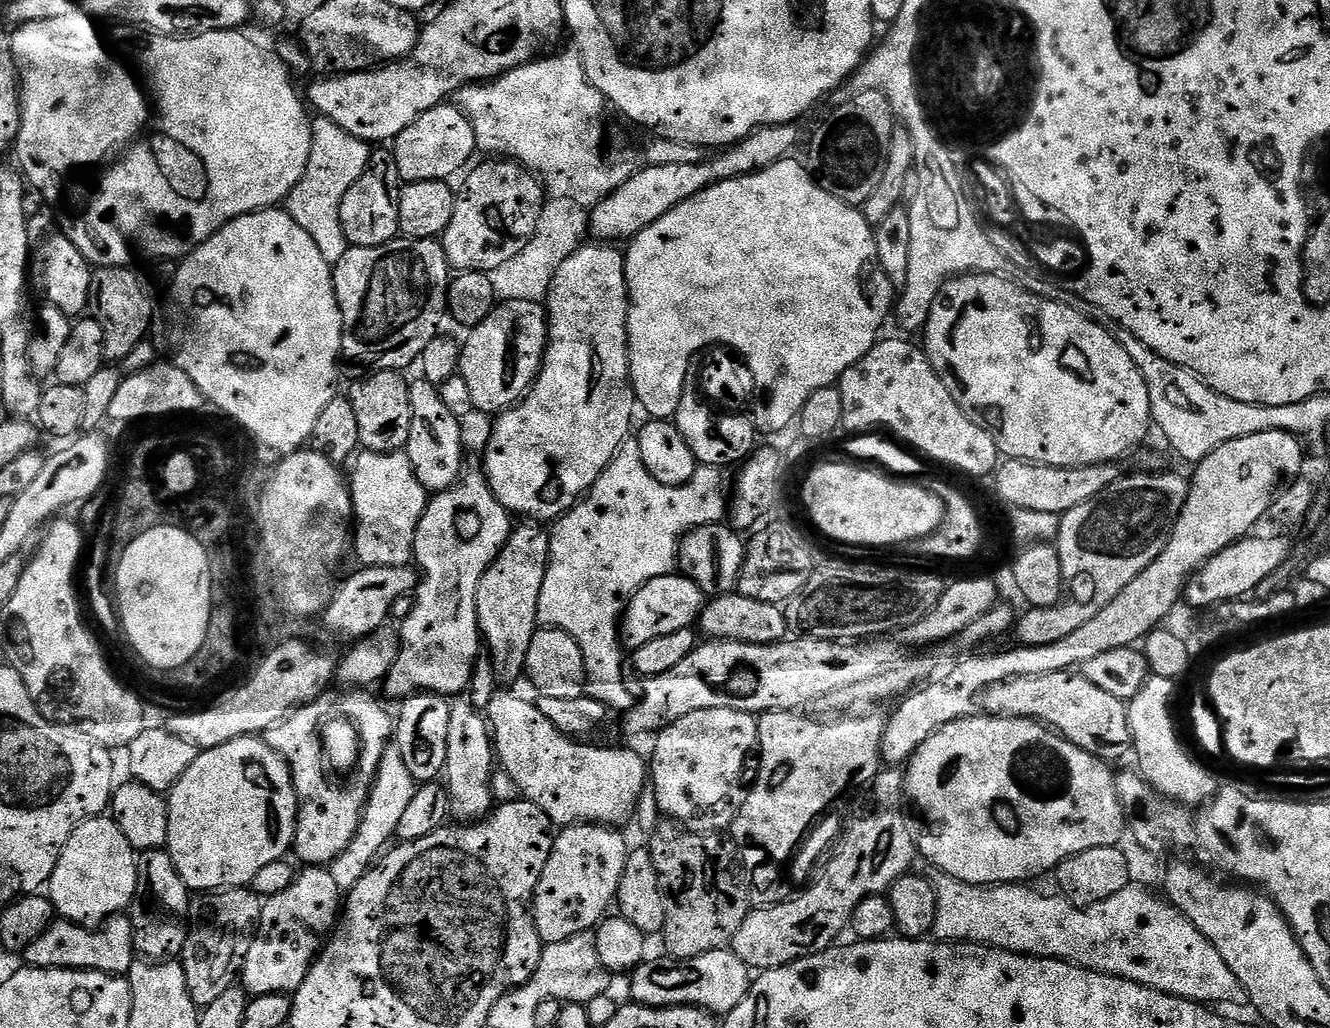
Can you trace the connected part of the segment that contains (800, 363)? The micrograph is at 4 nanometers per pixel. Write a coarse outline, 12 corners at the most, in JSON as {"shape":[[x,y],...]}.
{"shape":[[796,158],[632,237],[628,369],[671,421],[706,348],[757,433],[881,339],[874,226]]}

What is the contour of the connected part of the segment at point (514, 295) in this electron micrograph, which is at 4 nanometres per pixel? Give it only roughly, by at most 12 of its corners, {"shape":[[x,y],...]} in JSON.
{"shape":[[544,205],[526,250],[491,272],[497,301],[547,301],[589,209]]}

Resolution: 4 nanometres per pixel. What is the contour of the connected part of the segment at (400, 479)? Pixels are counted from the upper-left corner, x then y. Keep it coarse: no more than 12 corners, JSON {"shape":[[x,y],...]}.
{"shape":[[407,451],[355,457],[354,548],[408,564],[430,493]]}

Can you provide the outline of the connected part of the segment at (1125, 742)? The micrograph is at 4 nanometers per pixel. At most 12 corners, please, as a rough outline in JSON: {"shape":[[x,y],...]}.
{"shape":[[1076,670],[982,693],[985,716],[1039,720],[1112,762],[1127,703]]}

